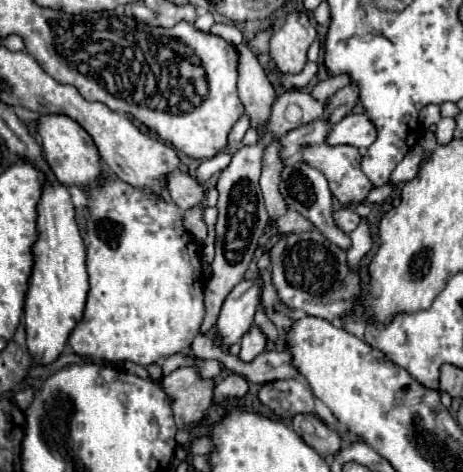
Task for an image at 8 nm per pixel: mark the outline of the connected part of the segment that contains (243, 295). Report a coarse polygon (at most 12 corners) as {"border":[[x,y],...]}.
{"border":[[243,279],[217,319],[225,347],[253,325],[261,279]]}

